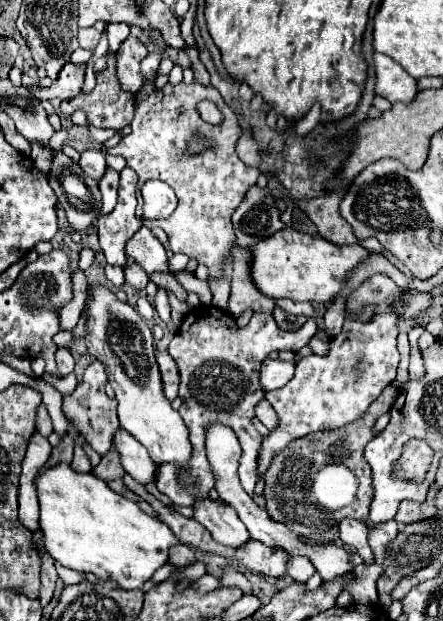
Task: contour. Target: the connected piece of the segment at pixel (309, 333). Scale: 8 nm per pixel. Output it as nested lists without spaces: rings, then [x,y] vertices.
[[[199,305],[191,309],[191,315],[187,315],[177,331],[177,335],[169,343],[169,353],[179,365],[181,373],[181,387],[179,397],[185,401],[185,409],[179,409],[185,425],[191,431],[191,445],[193,445],[193,459],[191,459],[191,471],[195,477],[199,477],[201,491],[213,489],[213,475],[209,471],[209,463],[205,457],[205,427],[213,421],[219,421],[223,425],[229,425],[243,447],[241,465],[239,465],[239,479],[243,489],[251,497],[255,497],[255,481],[257,481],[257,451],[261,435],[251,425],[253,407],[265,397],[265,391],[259,385],[259,367],[263,359],[273,351],[296,352],[307,345],[307,341],[317,333],[315,319],[307,319],[307,323],[297,331],[283,331],[277,327],[273,315],[269,313],[255,313],[251,317],[251,323],[245,327],[235,327],[233,317],[229,317],[225,311],[215,309],[211,305]]]

